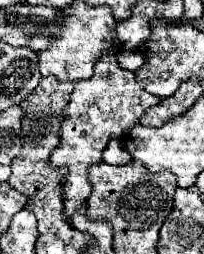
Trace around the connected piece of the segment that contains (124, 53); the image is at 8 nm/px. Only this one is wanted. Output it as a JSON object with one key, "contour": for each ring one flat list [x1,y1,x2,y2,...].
{"contour":[[122,49,122,51,116,55,116,61,120,63,120,67,124,67,124,69,128,69,128,71,136,71,140,65,144,65,144,55,138,53,138,51]]}

